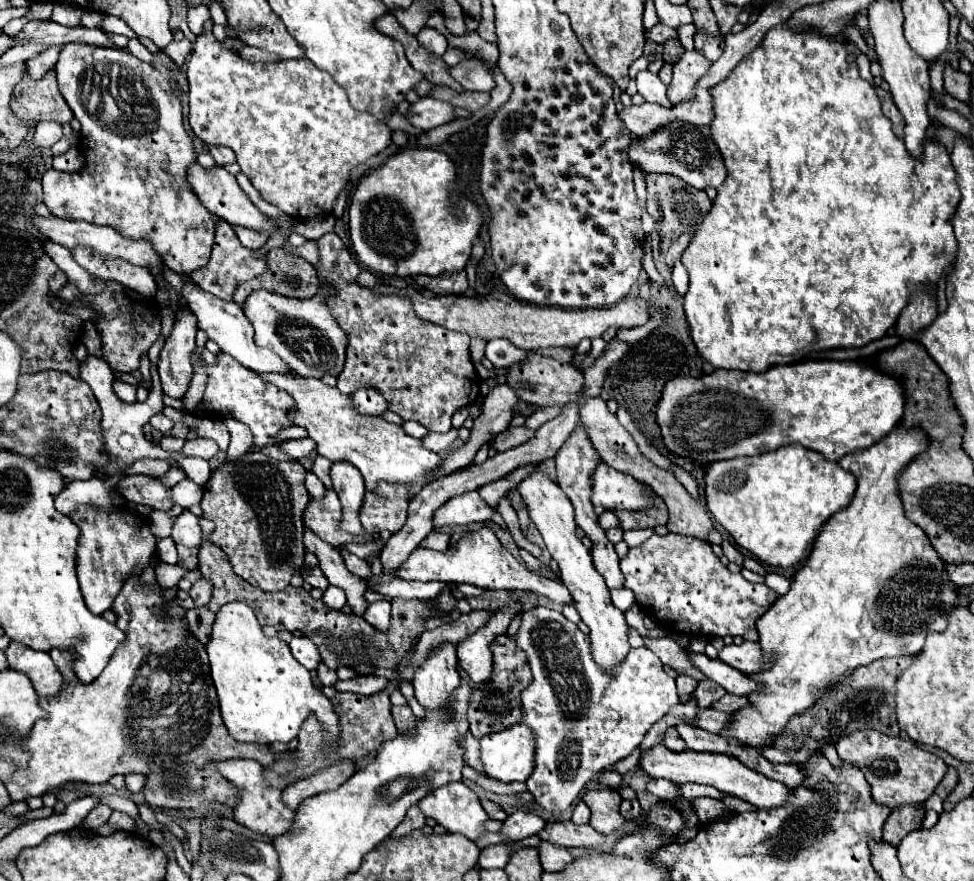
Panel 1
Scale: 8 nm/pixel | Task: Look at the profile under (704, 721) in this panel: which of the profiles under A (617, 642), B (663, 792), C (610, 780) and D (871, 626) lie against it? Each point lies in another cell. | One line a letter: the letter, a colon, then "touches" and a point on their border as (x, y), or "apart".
A: apart
B: apart
C: apart
D: touches (727, 723)

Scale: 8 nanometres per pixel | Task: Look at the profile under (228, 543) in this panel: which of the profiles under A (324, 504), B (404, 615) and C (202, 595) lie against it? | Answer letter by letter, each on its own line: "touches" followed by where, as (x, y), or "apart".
A: touches (303, 512)
B: touches (231, 563)
C: apart

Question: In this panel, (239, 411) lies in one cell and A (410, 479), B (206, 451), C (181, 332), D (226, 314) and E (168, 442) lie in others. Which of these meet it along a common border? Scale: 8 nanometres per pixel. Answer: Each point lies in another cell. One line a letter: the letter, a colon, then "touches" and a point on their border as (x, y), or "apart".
A: touches (281, 390)
B: apart
C: touches (191, 360)
D: touches (239, 362)
E: apart

